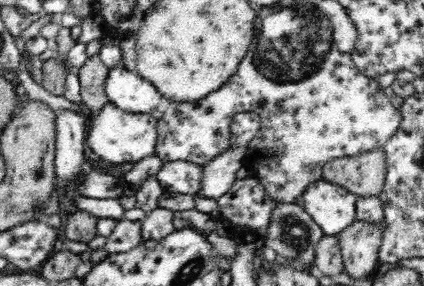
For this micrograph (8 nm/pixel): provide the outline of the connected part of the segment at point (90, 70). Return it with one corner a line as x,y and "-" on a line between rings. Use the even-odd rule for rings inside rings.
99,55
89,57
80,68
81,106
86,112
101,110
109,102
105,88
110,71

